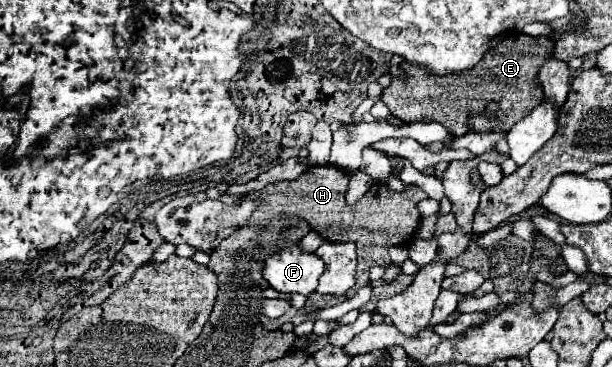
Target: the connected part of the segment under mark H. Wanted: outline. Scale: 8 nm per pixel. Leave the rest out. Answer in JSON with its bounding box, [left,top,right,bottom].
[248,165,428,293]

